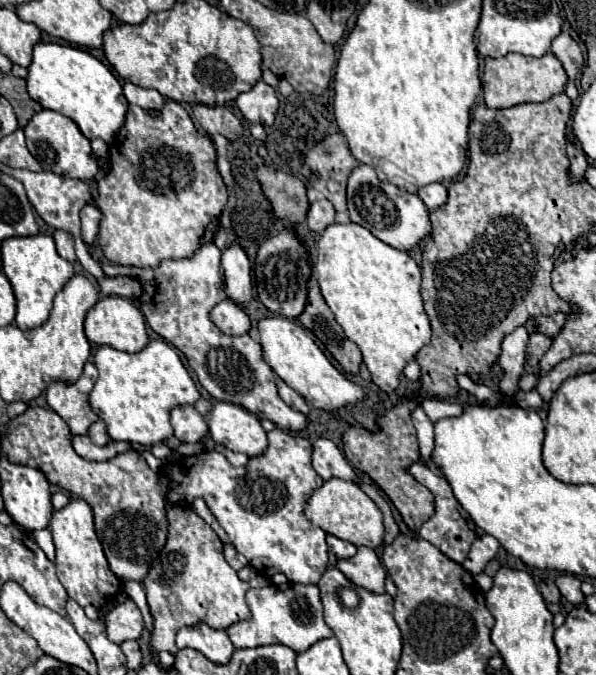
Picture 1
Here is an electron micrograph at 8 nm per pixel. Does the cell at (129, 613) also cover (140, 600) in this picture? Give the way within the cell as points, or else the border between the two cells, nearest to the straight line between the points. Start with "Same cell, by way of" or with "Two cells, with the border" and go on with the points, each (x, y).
Two cells, with the border (129, 598), (131, 598), (140, 609), (140, 612), (142, 613), (142, 616), (144, 618), (146, 629)

